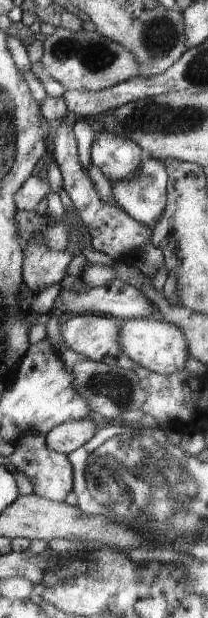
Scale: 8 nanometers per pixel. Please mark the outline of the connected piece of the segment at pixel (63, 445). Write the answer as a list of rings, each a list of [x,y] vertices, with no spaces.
[[[94,416],[68,420],[50,428],[48,433],[45,433],[45,440],[50,449],[68,455],[94,437],[94,433],[101,425],[99,418]]]

